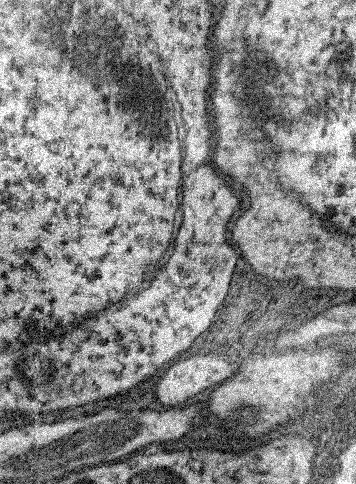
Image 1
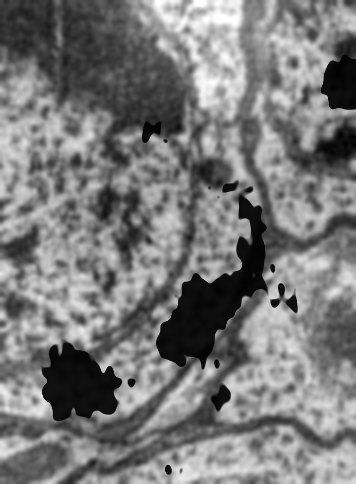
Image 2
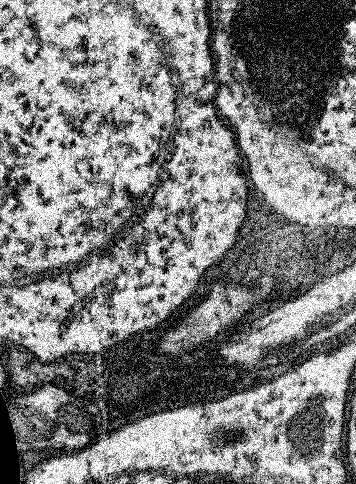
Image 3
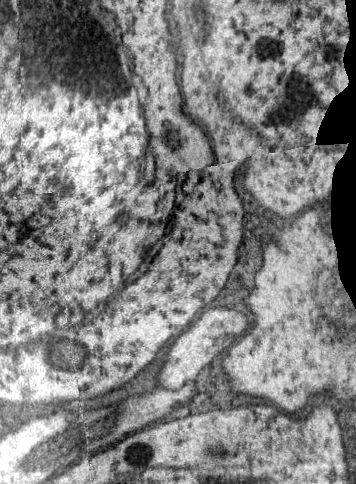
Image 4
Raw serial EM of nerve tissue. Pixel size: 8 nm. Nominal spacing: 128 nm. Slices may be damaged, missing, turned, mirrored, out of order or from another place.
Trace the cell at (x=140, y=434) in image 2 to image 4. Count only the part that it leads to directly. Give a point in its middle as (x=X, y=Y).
(x=198, y=347)

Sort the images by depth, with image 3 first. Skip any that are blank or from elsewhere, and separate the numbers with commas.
3, 1, 4, 2

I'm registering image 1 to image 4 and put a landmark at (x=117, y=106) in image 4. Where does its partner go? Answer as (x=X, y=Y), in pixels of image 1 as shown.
(x=161, y=145)

